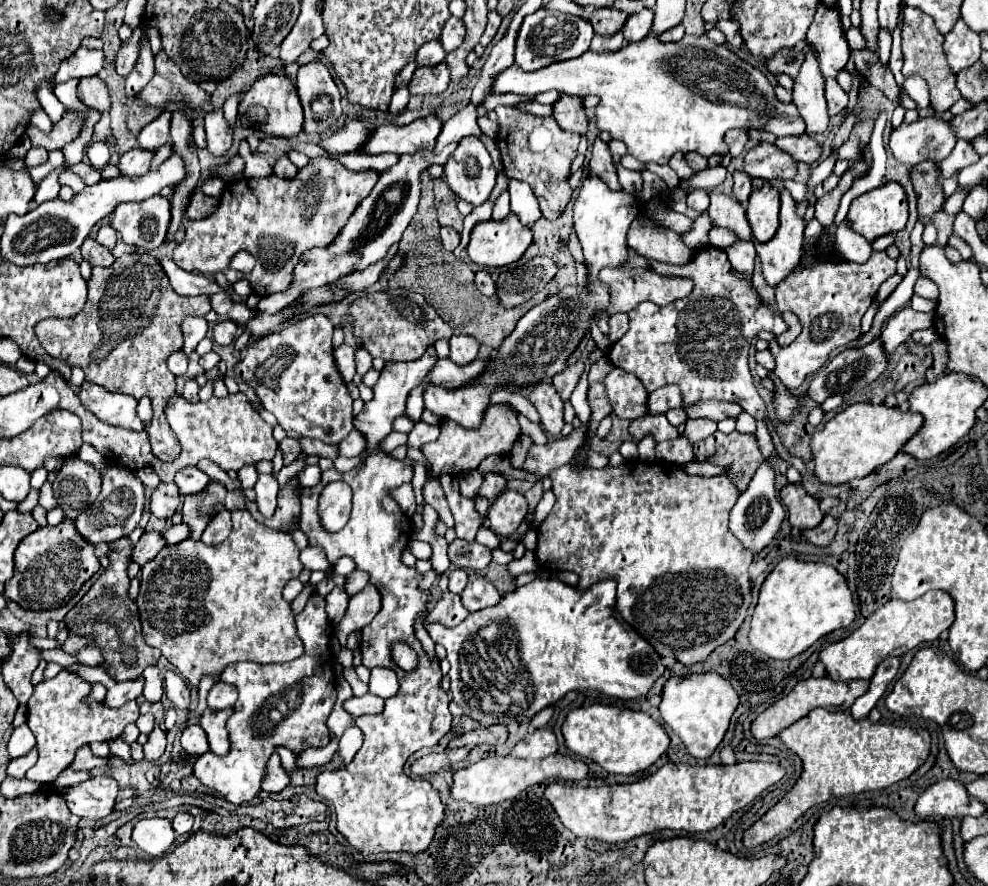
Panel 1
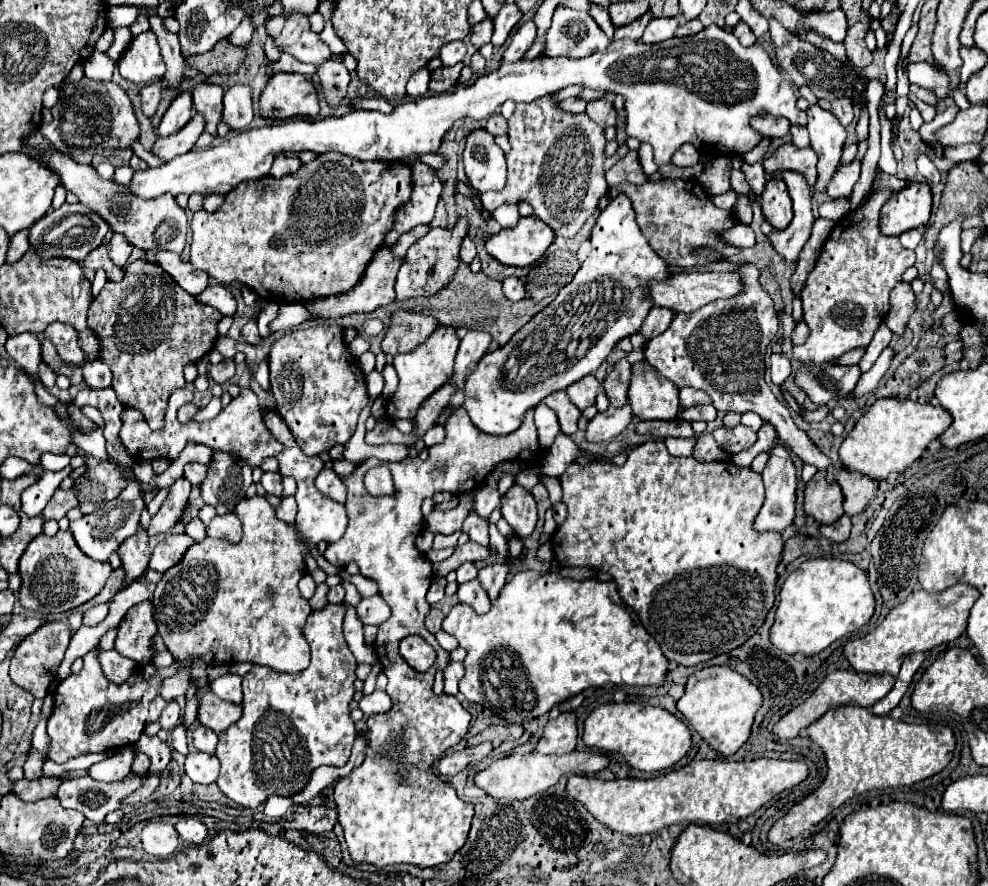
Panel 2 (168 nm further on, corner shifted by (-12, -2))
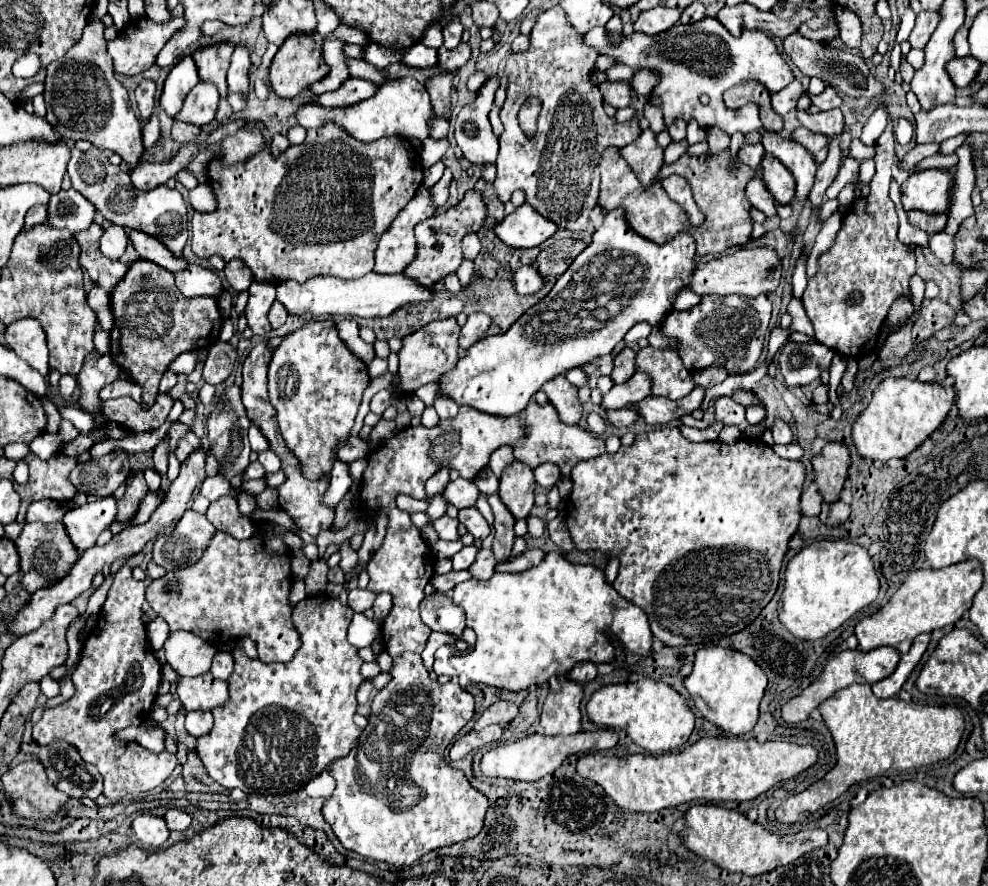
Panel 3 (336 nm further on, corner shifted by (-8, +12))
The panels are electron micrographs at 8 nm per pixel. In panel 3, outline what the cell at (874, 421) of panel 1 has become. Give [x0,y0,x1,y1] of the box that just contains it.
[853,379,955,463]

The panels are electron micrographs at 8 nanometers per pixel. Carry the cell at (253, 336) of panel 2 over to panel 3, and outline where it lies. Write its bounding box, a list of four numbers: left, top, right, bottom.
[245,281,275,337]

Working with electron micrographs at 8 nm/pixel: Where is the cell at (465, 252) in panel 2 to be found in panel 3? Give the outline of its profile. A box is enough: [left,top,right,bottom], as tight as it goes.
[463,233,481,259]

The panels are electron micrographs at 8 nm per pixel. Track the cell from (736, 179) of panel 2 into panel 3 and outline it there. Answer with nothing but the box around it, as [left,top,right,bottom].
[747,177,777,217]

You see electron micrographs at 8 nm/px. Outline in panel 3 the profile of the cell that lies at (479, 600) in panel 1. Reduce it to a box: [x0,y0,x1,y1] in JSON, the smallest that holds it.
[489,494,515,563]

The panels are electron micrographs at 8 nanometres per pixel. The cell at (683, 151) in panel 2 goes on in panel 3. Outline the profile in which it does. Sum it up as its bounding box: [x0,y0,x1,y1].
[667,119,687,141]

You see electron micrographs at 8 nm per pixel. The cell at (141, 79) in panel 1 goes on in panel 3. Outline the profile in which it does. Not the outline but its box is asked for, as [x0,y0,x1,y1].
[135,79,155,123]

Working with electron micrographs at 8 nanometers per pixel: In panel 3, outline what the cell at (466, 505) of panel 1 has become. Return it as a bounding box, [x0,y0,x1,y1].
[459,507,491,539]

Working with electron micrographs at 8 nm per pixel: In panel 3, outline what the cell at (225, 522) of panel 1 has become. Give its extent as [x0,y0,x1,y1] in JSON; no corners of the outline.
[207,495,255,539]

